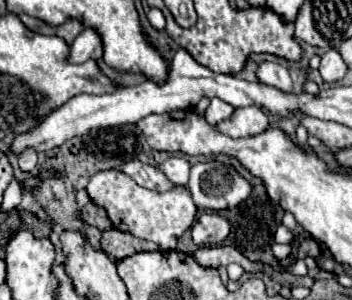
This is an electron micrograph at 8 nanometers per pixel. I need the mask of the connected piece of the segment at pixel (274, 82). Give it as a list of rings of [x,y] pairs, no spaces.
[[[262,61],[258,65],[258,81],[264,85],[272,85],[272,87],[280,87],[280,91],[292,91],[292,79],[286,67],[278,65],[278,63],[270,63],[270,61]]]

